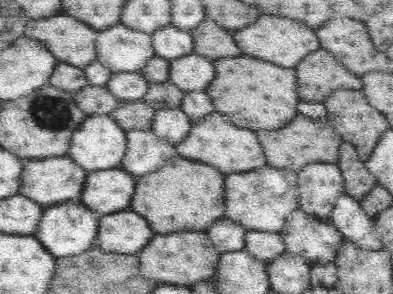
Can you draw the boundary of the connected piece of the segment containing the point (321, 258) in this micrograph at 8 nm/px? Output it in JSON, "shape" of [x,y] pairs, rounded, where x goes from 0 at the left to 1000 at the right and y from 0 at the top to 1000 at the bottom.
{"shape":[[[748,714],[712,782],[730,857],[761,864],[789,898],[835,898],[852,884],[875,806],[837,748]]]}

